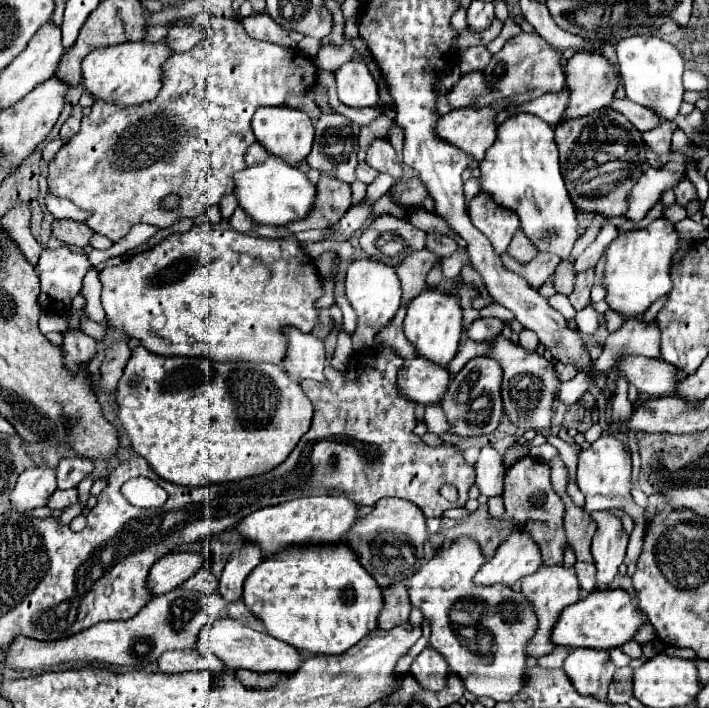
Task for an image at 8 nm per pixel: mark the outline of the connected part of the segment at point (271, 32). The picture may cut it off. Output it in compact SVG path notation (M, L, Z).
M265 12L263 14L251 14L241 24L243 24L245 32L255 40L267 40L267 42L273 42L279 46L289 46L289 48L297 46L289 38L289 32L281 30L281 26L277 26L273 22L273 18L269 18L269 14L265 14Z

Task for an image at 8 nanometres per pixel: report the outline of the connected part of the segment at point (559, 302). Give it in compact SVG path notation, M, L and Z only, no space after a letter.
M555 292L555 296L551 296L547 302L549 302L555 310L558 310L559 313L563 314L567 320L575 316L575 308L571 306L571 302L569 302L569 298L567 298L567 296L563 296L563 294Z

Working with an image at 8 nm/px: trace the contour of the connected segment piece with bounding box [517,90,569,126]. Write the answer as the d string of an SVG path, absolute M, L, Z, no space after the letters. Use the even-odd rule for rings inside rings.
M561 90L557 94L543 94L541 98L535 98L523 106L517 108L517 112L529 112L533 116L539 116L549 126L557 126L561 122L561 116L567 106L567 90Z

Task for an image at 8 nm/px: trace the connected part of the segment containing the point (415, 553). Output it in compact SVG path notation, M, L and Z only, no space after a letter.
M381 498L373 512L359 518L353 528L345 534L343 542L353 548L359 558L359 564L375 578L381 588L387 588L395 582L405 582L409 574L415 574L425 564L423 544L427 540L425 516L413 502L401 498Z

